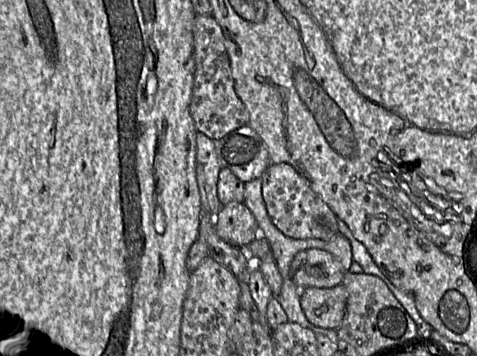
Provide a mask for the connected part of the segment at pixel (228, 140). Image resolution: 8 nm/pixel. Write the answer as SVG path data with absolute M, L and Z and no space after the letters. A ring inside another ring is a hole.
M248 125L227 134L221 139L213 141L221 168L230 170L243 183L261 178L271 163L263 141Z

